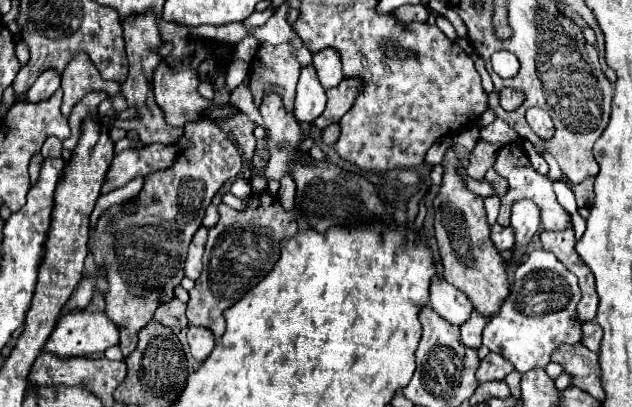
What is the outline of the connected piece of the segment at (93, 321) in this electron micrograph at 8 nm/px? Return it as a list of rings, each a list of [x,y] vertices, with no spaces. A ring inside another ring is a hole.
[[[78,311],[78,313],[60,315],[42,351],[54,353],[56,357],[90,357],[94,353],[104,353],[112,345],[118,345],[118,327],[108,319],[108,315],[98,313],[98,311],[94,313]]]

